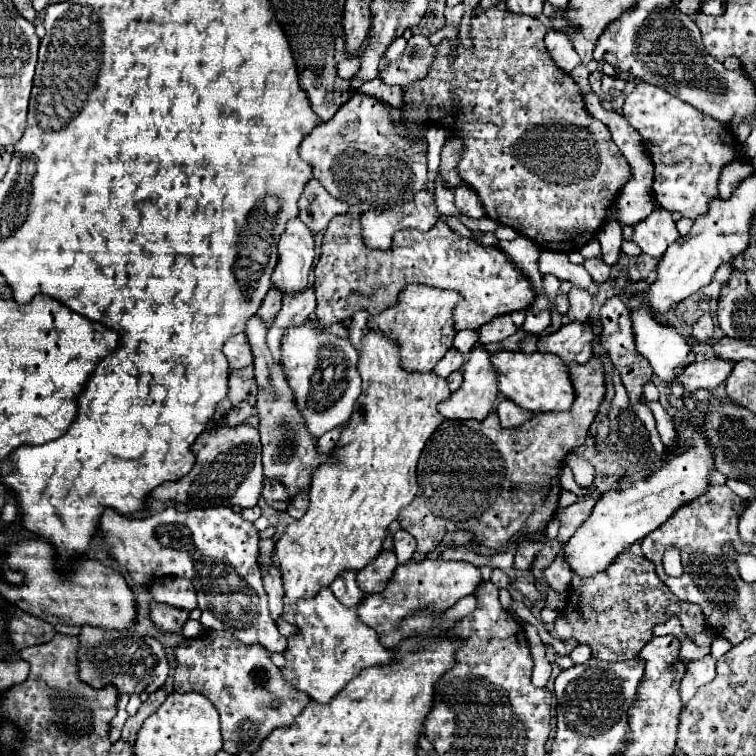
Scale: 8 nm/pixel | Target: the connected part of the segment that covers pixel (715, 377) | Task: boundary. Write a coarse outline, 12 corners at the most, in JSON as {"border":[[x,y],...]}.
{"border":[[718,357],[696,361],[680,377],[682,403],[694,405],[696,389],[714,389],[732,371]]}

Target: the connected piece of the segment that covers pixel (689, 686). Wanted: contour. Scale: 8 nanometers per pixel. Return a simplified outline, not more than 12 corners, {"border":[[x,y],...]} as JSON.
{"border":[[712,655],[690,661],[680,683],[684,703],[716,677]]}

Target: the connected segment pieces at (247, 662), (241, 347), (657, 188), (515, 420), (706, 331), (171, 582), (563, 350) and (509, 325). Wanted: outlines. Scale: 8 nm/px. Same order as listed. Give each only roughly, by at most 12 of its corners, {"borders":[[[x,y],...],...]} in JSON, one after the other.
{"borders":[[[224,631],[176,649],[174,691],[220,713],[224,751],[256,753],[310,697]],[[234,335],[224,345],[230,369],[254,363],[246,335]],[[638,83],[622,115],[654,199],[698,219],[738,161],[730,129]],[[510,399],[498,405],[498,417],[504,427],[518,427],[532,413]],[[710,313],[692,323],[690,339],[696,343],[712,339]],[[180,577],[150,585],[154,601],[196,609],[196,589]],[[568,323],[538,339],[538,351],[568,363],[592,359],[596,333],[588,323]],[[510,315],[494,317],[478,329],[484,345],[500,343],[514,333]]]}

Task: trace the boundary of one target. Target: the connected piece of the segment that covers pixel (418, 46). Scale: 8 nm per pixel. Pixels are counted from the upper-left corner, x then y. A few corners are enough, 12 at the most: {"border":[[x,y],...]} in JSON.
{"border":[[410,37],[402,59],[384,65],[386,85],[406,87],[426,75],[436,47]]}

